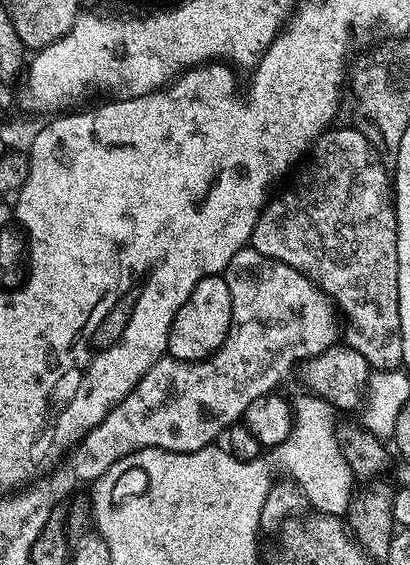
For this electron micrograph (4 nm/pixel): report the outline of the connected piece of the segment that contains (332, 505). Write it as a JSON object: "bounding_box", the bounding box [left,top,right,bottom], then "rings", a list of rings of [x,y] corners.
{"bounding_box":[251,393,356,517],"rings":[[[312,393],[305,394],[293,402],[289,436],[283,442],[273,444],[268,450],[251,460],[268,467],[266,469],[268,483],[277,483],[282,478],[288,478],[306,491],[316,489],[315,510],[319,514],[340,517],[348,510],[356,480],[336,445],[335,410],[325,399],[321,399]]]}

